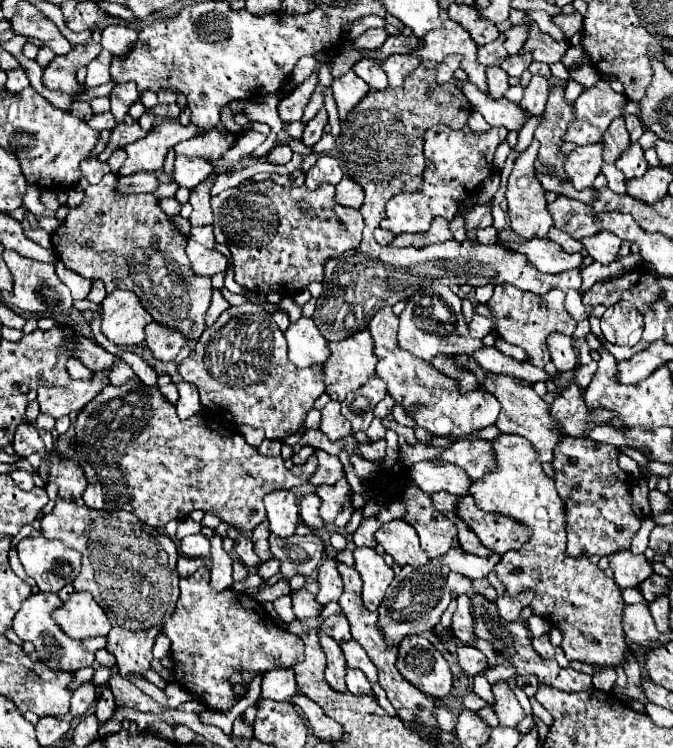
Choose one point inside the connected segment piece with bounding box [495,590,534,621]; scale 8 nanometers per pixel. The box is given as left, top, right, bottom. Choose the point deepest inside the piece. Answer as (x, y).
(508, 607)

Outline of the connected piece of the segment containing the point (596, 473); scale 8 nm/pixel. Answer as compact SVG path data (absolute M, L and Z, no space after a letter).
M565 435L555 447L553 477L559 495L567 505L567 555L591 557L627 551L641 519L633 509L631 483L619 467L619 449L587 437Z

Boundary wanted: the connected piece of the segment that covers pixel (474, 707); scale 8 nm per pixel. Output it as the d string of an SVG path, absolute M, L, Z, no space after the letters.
M469 693L469 695L465 695L461 699L461 707L463 709L471 709L471 711L479 711L479 709L485 707L485 701L481 697L477 697L475 693Z

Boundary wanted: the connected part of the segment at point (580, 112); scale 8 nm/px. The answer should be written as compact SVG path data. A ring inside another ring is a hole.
M597 81L593 87L585 89L575 101L575 123L569 125L565 141L587 145L599 143L615 117L623 115L627 99L615 93L607 81Z

